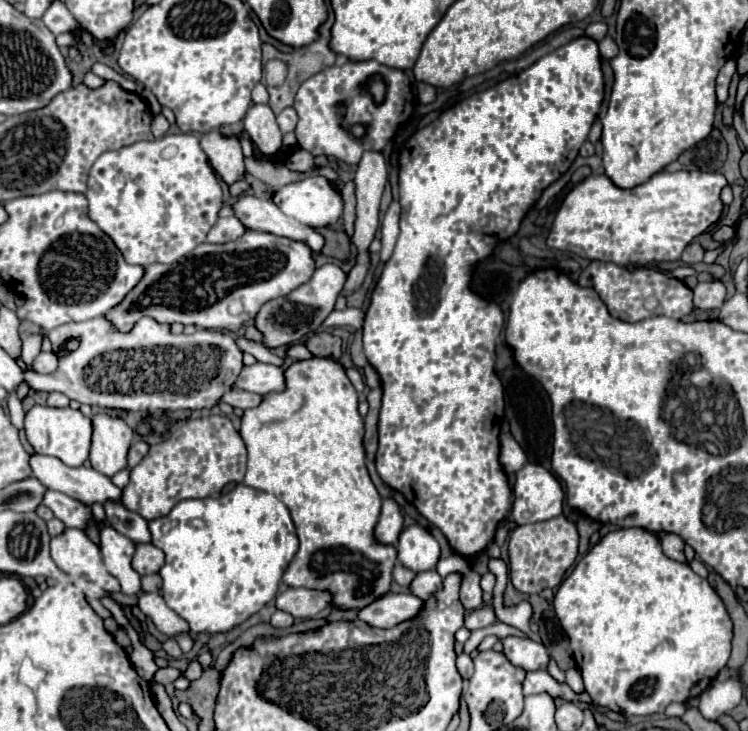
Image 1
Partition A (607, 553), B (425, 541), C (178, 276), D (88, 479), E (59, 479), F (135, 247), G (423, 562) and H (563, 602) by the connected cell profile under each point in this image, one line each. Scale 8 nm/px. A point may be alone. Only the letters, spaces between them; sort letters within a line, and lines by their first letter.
A H
B G
C
D E
F

